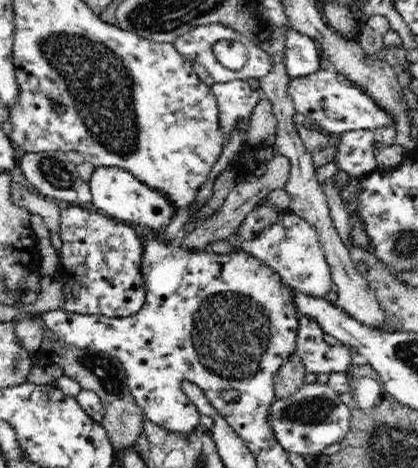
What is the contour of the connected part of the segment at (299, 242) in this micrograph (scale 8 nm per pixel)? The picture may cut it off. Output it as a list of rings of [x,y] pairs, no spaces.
[[[286,211],[280,222],[264,230],[258,238],[243,242],[240,250],[273,267],[284,284],[305,296],[324,298],[332,290],[334,282],[318,233],[314,225],[296,214]]]

